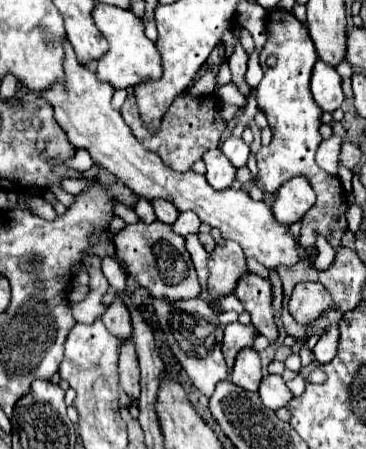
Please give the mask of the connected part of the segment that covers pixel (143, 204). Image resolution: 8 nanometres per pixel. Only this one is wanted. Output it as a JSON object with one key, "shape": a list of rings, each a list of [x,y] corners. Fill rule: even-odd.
{"shape":[[[139,198],[134,206],[134,211],[138,215],[139,219],[147,224],[150,224],[156,220],[154,208],[149,200]]]}

